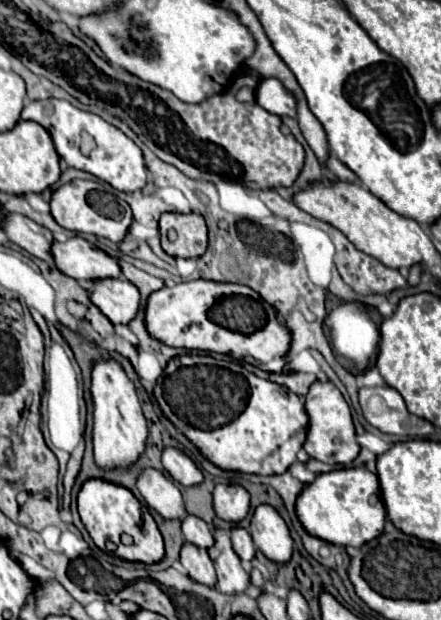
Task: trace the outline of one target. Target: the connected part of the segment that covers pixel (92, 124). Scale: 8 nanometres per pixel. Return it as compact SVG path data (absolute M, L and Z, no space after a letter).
M44 99L26 103L22 119L40 123L52 135L56 151L68 167L92 173L122 193L134 193L146 185L146 167L140 147L102 117L82 111L62 99Z

